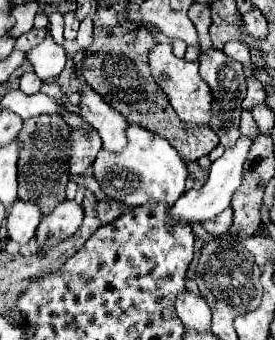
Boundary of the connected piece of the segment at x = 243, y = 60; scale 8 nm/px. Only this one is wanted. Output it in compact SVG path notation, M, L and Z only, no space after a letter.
M240 40L226 42L226 44L224 44L224 52L226 52L228 56L232 56L234 60L238 60L242 66L250 66L250 68L254 68L254 66L252 66L252 62L250 62L248 46L246 46L244 42L240 42Z

